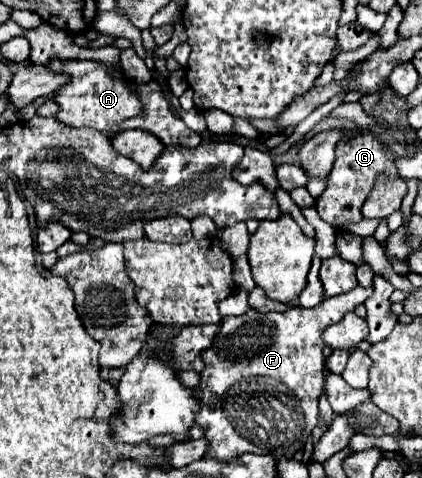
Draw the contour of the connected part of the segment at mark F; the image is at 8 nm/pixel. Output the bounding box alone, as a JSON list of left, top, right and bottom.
[192,287,372,461]

